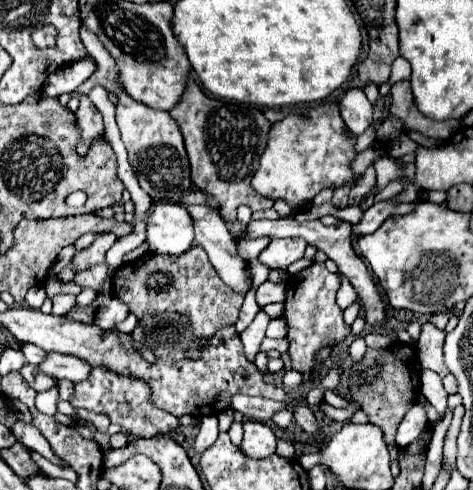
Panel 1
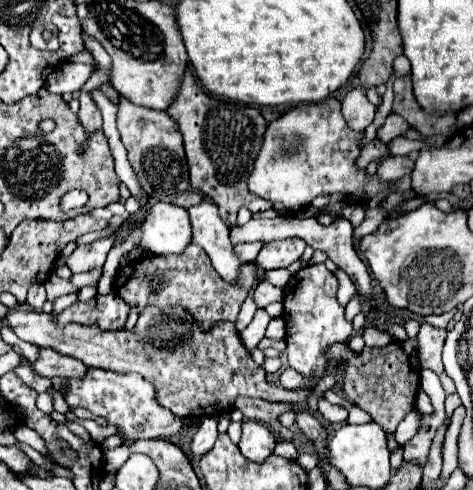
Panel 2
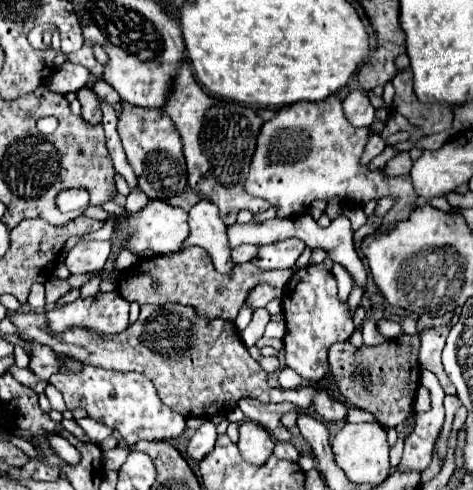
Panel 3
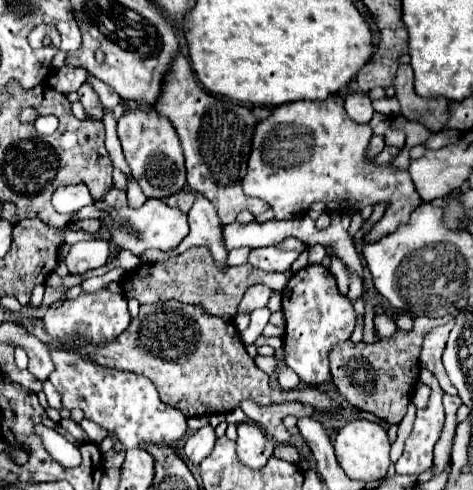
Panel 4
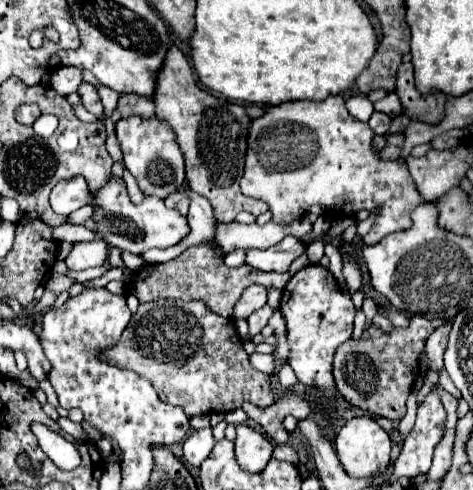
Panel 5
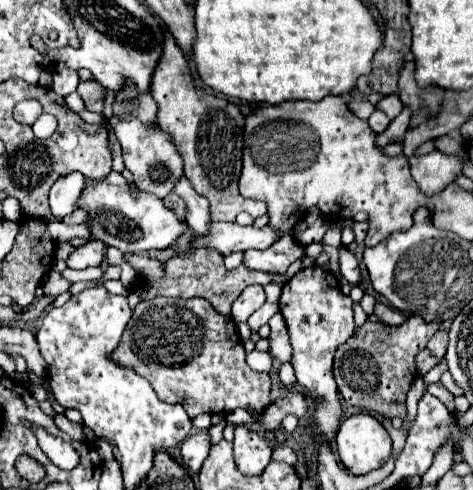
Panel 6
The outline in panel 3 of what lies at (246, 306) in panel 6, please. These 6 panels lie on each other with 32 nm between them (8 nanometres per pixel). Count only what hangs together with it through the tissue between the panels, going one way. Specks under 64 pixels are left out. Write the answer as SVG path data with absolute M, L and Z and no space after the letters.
M258 284L258 286L254 286L254 288L248 292L244 304L252 306L254 310L256 310L256 308L264 308L274 296L282 296L282 292L276 290L276 288L270 288L268 284Z

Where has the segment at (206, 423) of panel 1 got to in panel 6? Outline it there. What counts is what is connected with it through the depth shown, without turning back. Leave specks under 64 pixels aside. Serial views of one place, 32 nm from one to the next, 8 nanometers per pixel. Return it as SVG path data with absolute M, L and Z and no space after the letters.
M200 430L200 432L194 432L192 436L188 436L184 442L182 442L182 462L184 466L188 468L190 474L196 474L202 466L202 462L206 460L206 454L210 450L210 442L208 442L208 430Z

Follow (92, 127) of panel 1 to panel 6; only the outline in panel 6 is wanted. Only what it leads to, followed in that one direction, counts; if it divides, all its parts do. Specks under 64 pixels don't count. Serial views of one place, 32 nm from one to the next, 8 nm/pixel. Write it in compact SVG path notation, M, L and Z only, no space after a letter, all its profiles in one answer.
M82 80L78 84L78 94L82 96L86 110L92 110L92 112L104 110L104 92L106 88L102 88L96 80Z

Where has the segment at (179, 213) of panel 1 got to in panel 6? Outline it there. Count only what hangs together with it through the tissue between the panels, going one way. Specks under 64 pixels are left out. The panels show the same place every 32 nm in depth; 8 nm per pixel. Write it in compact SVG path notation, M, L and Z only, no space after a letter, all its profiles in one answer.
M114 170L102 180L84 180L78 208L88 210L88 218L84 220L84 224L90 230L92 238L102 240L106 246L114 246L124 254L140 254L152 248L168 248L168 244L172 244L172 240L176 240L176 236L180 236L180 232L184 232L186 228L186 224L182 224L174 212L164 208L160 198L144 190L134 192L128 180Z

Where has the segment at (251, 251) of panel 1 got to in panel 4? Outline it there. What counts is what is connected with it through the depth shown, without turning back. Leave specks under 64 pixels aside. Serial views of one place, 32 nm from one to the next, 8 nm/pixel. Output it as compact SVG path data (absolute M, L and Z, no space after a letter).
M250 248L232 250L232 252L228 254L228 264L230 264L230 266L240 266L240 264L244 264L244 262L248 260L248 252L250 252Z

